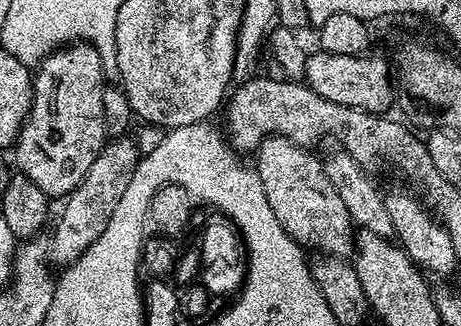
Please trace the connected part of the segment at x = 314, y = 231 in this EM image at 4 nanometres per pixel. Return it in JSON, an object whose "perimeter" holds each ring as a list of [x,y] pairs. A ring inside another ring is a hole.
{"perimeter":[[[271,135],[256,152],[260,185],[264,185],[264,197],[268,197],[272,213],[276,213],[276,221],[280,221],[299,247],[314,253],[346,257],[354,250],[356,228],[350,221],[348,209],[344,209],[344,201],[340,201],[336,189],[332,189],[332,181],[328,181],[324,173],[322,159],[314,153],[282,135]]]}

